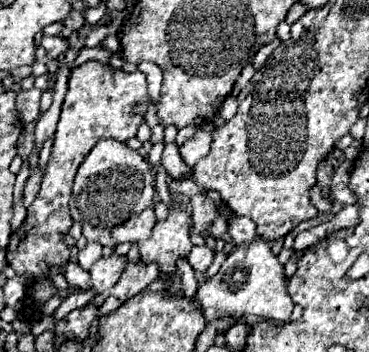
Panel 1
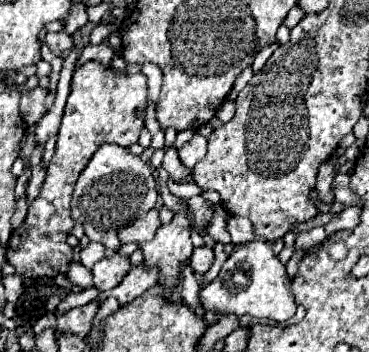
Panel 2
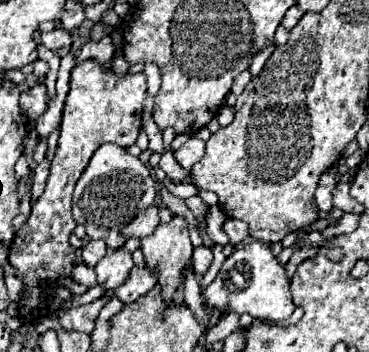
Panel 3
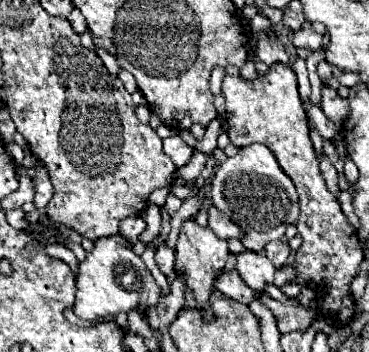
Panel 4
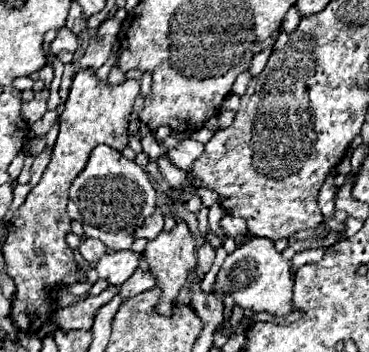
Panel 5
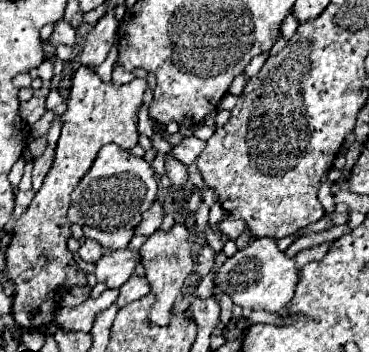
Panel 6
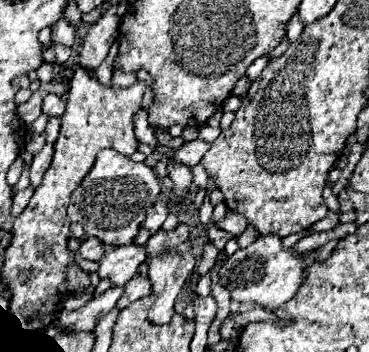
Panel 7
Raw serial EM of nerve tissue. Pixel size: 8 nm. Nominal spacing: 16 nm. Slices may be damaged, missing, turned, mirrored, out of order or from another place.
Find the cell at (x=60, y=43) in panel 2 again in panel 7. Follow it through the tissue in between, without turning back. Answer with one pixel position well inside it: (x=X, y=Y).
(x=63, y=32)

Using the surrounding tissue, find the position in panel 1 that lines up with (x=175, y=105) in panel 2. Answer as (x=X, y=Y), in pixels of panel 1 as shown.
(x=175, y=102)

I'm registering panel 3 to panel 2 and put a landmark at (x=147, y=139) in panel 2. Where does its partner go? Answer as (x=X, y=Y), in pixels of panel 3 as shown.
(x=144, y=140)

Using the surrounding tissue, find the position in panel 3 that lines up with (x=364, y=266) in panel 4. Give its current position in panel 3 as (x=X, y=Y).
(x=7, y=267)

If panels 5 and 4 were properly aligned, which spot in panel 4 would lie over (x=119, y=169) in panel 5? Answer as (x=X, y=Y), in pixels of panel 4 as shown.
(x=243, y=166)

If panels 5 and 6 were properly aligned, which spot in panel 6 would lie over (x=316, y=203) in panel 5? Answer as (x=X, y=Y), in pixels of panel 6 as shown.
(x=316, y=196)

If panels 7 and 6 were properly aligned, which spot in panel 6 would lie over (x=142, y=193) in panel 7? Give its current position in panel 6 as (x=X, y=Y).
(x=139, y=192)

